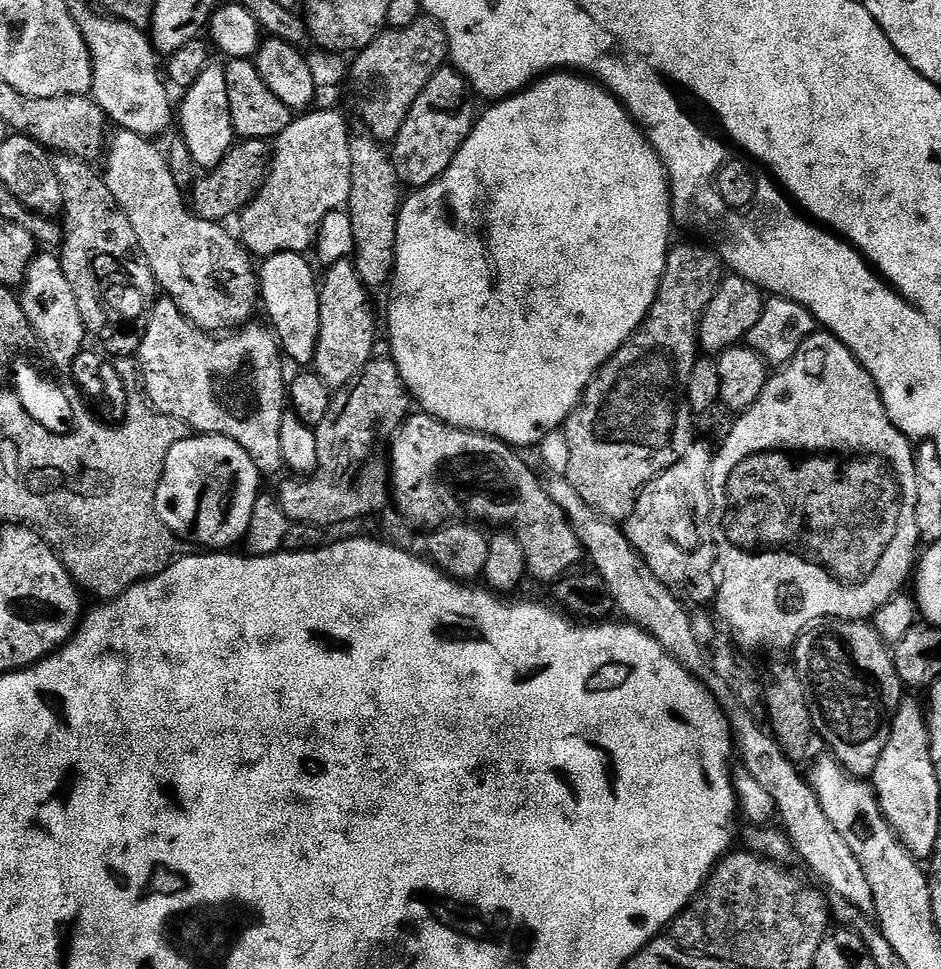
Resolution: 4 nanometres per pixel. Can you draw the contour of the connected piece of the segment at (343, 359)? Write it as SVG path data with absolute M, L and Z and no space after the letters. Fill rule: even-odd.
M348 258L331 265L320 284L320 325L314 371L333 390L345 388L373 359L376 348L376 320L368 309L369 289Z

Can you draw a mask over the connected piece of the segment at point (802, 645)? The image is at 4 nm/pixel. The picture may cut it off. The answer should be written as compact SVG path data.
M833 620L817 623L801 634L794 645L795 652L796 673L798 678L802 678L802 686L806 686L812 701L814 726L817 734L824 739L827 751L850 775L871 778L878 766L878 758L882 758L882 750L886 750L894 714L906 696L889 645L885 644L871 623L862 620Z

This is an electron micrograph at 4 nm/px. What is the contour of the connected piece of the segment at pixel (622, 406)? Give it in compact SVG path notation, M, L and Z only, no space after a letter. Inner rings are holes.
M680 244L676 248L675 245L669 251L668 261L666 262L664 273L658 286L658 294L654 298L654 302L650 306L646 318L640 323L636 333L600 367L600 373L588 383L588 389L582 394L579 406L570 413L568 419L562 425L566 439L570 444L570 466L566 475L567 480L573 484L574 489L576 489L578 494L582 496L590 507L600 513L601 516L607 517L613 522L627 520L630 513L634 510L636 500L643 488L654 477L660 476L670 466L674 466L674 462L678 462L678 458L682 458L682 454L686 454L686 450L690 450L690 446L694 443L694 415L687 398L687 383L690 382L691 370L698 359L700 320L706 314L706 306L710 306L710 302L714 298L718 286L723 282L725 275L726 269L723 260L720 259L717 252L711 247L705 246L703 248L700 244Z

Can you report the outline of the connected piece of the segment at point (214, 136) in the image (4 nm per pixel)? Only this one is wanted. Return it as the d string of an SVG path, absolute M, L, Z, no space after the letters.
M209 63L206 70L198 77L198 82L183 93L184 101L178 104L178 128L184 139L184 148L188 156L200 170L217 168L226 158L226 154L237 143L238 137L234 130L234 122L230 118L230 94L226 94L226 74L224 64Z

